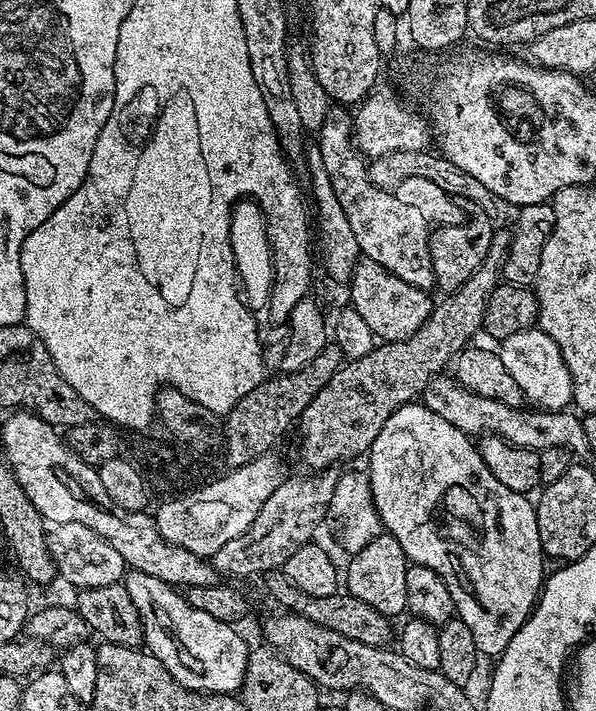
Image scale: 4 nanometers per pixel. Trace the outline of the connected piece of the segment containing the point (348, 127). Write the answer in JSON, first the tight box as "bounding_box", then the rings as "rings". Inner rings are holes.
{"bounding_box":[318,107,436,289],"rings":[[[329,107],[318,139],[322,166],[326,166],[326,174],[330,174],[330,186],[334,186],[334,195],[354,229],[361,253],[378,262],[378,266],[386,266],[386,270],[402,278],[402,282],[410,282],[410,286],[415,288],[431,289],[436,279],[428,249],[428,220],[414,205],[407,204],[400,194],[379,188],[368,177],[368,164],[354,143],[354,120],[347,107]]]}

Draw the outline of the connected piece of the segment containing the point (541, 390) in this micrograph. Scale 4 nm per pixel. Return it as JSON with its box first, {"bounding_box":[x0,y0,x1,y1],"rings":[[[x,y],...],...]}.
{"bounding_box":[498,326,572,412],"rings":[[[539,326],[522,330],[518,334],[510,334],[510,338],[499,341],[498,351],[502,358],[502,366],[510,370],[510,378],[518,382],[518,390],[522,390],[525,401],[531,407],[546,412],[559,412],[572,404],[572,375],[550,334],[546,334]]]}

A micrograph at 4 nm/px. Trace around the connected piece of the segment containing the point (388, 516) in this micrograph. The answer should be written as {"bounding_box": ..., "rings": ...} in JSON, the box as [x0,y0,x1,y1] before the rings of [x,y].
{"bounding_box":[366,402,546,657],"rings":[[[423,402],[404,404],[390,414],[385,426],[368,449],[367,460],[366,471],[369,476],[370,490],[373,492],[374,506],[376,513],[380,516],[383,531],[387,535],[398,538],[398,546],[402,546],[405,556],[411,563],[430,566],[430,570],[434,570],[434,574],[438,574],[438,578],[446,582],[450,594],[454,597],[456,616],[462,622],[466,622],[466,626],[470,626],[470,634],[474,634],[474,642],[481,657],[499,657],[500,653],[506,650],[506,646],[510,646],[510,638],[514,638],[514,634],[518,634],[518,630],[528,621],[528,616],[536,606],[541,587],[546,579],[546,571],[544,572],[546,557],[538,534],[538,518],[533,501],[525,493],[510,490],[510,486],[502,486],[502,482],[498,482],[498,478],[490,474],[490,466],[482,462],[482,454],[474,443],[473,437],[458,430],[458,426],[450,426],[450,422],[445,422],[440,415],[434,414],[434,410],[427,408]]]}

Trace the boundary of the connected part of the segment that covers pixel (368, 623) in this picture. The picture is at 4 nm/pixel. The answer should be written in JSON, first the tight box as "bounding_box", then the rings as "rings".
{"bounding_box":[262,570,393,648],"rings":[[[280,570],[267,573],[263,577],[262,583],[268,587],[269,594],[281,604],[279,606],[281,609],[306,618],[318,626],[326,626],[326,630],[334,630],[334,634],[342,634],[342,638],[350,638],[354,642],[362,642],[366,646],[375,648],[385,647],[391,636],[393,639],[393,621],[389,617],[378,614],[378,610],[374,610],[374,606],[366,606],[366,602],[362,602],[358,598],[347,594],[337,594],[326,598],[311,596],[295,588]]]}

